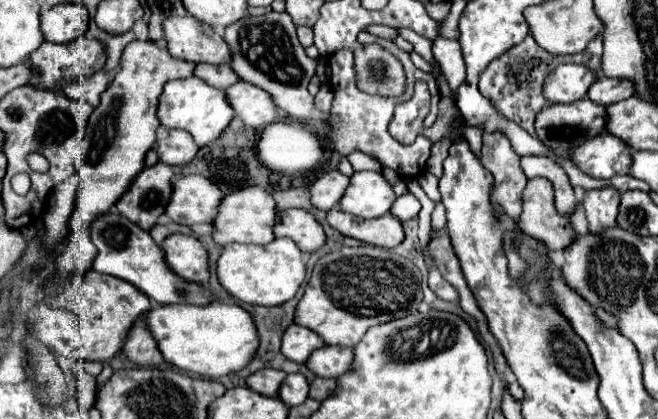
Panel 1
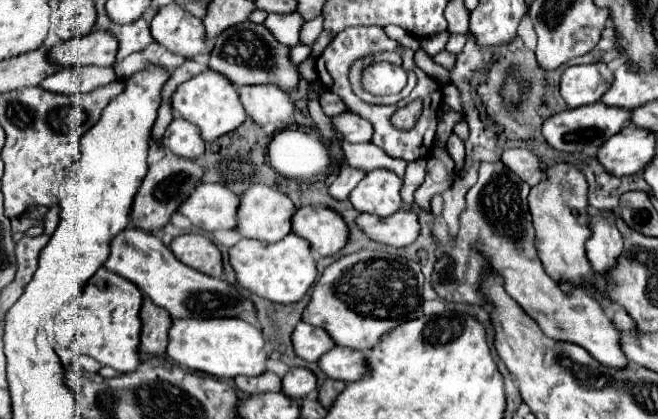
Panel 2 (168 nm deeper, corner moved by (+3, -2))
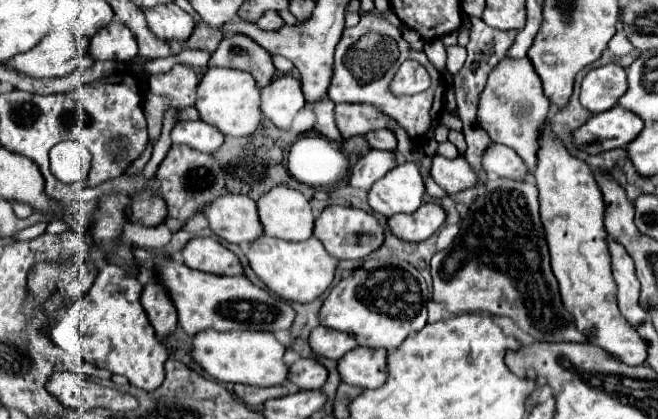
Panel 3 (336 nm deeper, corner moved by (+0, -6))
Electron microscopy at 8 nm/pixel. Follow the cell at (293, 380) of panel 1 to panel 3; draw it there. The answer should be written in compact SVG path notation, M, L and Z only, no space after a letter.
M301 358L289 366L287 382L297 386L297 390L321 390L325 380L327 380L327 370L319 360Z

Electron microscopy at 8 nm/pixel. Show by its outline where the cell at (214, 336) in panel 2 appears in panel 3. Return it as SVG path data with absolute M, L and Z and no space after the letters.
M203 330L193 336L189 352L193 362L219 382L241 382L249 386L277 386L287 382L287 366L283 362L285 346L271 332Z

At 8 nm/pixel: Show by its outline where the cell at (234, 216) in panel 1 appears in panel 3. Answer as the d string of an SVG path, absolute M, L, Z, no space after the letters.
M275 186L257 200L263 234L287 242L301 242L313 236L313 212L309 200L293 188Z

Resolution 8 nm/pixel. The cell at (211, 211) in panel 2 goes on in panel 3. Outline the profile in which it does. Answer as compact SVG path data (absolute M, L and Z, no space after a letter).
M225 194L205 204L199 212L209 220L209 228L227 242L247 246L261 236L257 206L249 196Z

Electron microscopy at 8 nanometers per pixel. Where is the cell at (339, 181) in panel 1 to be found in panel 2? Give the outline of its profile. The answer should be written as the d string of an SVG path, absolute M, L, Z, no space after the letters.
M346 166L340 170L338 178L330 184L328 192L336 198L336 200L346 200L348 194L358 186L358 182L366 176L364 170L358 170L358 168L352 168L352 166Z

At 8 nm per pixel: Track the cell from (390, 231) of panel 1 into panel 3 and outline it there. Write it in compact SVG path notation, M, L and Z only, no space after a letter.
M421 204L413 214L393 214L387 226L393 236L405 242L423 242L445 222L445 212L437 204Z

